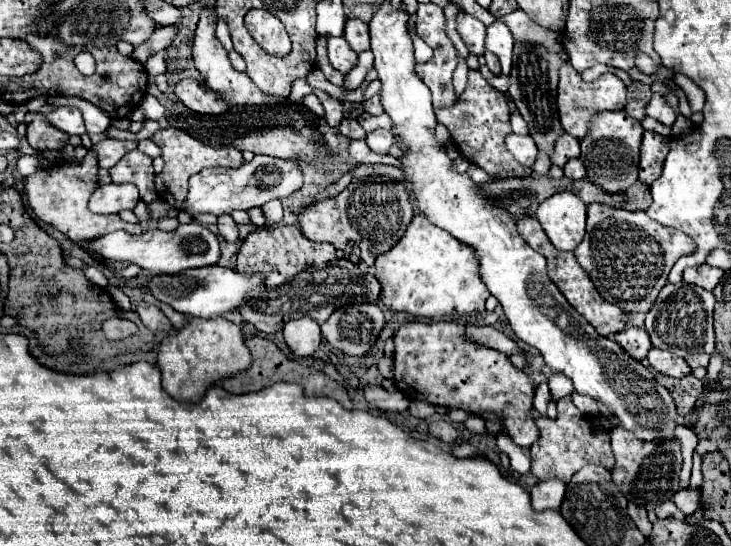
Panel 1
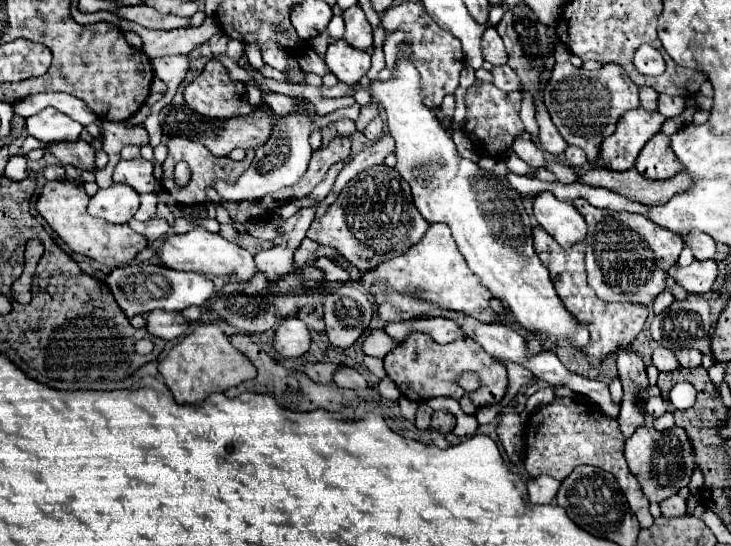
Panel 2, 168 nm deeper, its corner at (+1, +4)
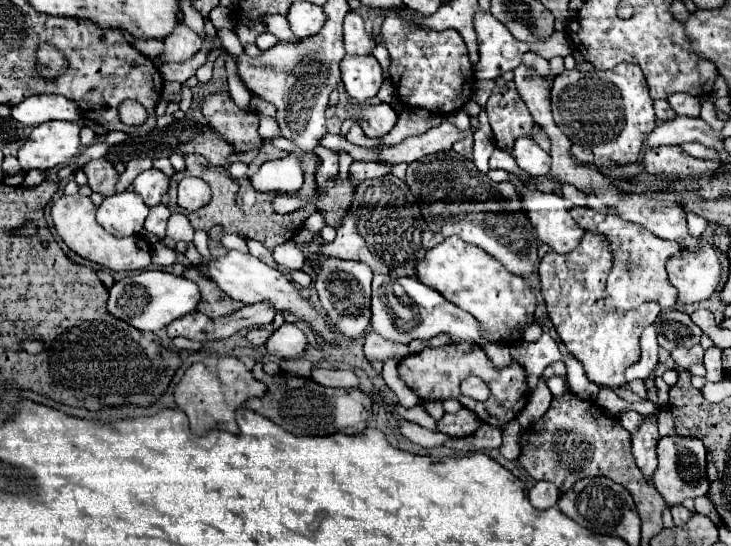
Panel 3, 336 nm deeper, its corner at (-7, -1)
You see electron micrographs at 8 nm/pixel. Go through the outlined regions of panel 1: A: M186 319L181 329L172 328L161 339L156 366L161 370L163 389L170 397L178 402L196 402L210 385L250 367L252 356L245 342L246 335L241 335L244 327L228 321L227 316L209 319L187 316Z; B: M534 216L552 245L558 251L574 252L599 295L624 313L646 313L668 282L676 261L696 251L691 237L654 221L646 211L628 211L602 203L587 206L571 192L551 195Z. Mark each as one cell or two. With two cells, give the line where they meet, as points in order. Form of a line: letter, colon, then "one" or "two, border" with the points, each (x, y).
A: one
B: two, border (587, 206), (585, 232), (582, 241), (574, 251)

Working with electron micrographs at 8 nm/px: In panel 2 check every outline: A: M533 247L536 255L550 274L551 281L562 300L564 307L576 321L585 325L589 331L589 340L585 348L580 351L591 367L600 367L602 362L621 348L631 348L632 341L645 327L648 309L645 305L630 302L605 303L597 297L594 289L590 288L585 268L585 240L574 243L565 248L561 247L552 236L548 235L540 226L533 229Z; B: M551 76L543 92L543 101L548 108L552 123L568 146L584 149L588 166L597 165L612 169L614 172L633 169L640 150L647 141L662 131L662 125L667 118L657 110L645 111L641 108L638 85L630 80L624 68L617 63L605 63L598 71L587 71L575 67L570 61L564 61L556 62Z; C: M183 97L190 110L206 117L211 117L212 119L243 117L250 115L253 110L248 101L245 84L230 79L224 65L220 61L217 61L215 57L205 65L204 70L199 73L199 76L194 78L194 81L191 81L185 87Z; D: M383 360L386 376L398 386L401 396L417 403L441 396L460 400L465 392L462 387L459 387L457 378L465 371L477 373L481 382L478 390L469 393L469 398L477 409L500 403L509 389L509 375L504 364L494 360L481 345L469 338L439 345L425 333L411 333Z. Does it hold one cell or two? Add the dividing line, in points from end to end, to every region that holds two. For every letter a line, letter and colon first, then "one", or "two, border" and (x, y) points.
A: one
B: two, border (641, 108), (628, 110), (617, 121), (614, 131), (599, 147), (596, 164)
C: one
D: one

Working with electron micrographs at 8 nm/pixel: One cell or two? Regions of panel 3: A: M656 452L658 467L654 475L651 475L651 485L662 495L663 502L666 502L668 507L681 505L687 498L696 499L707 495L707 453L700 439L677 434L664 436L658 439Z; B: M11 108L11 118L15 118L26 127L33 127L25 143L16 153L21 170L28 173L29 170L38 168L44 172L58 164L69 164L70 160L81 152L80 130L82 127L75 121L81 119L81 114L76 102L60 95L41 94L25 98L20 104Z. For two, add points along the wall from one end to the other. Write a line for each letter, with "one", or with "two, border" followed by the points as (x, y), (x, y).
A: one
B: two, border (74, 121), (52, 119), (43, 121), (33, 127)

